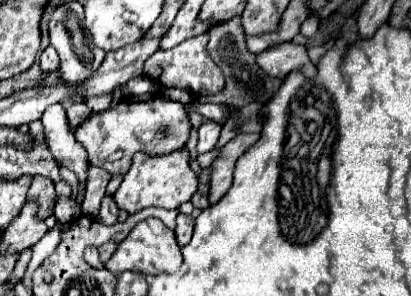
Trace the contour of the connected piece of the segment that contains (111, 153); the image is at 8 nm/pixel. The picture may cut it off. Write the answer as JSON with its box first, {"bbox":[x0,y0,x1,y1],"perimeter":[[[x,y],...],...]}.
{"bbox":[76,94,192,174],"perimeter":[[[144,94],[126,96],[118,106],[88,118],[76,130],[76,142],[86,148],[92,166],[104,168],[110,174],[126,174],[136,152],[146,152],[148,156],[164,156],[168,152],[176,152],[176,148],[186,146],[190,130],[192,124],[184,104],[174,102],[164,94]]]}

